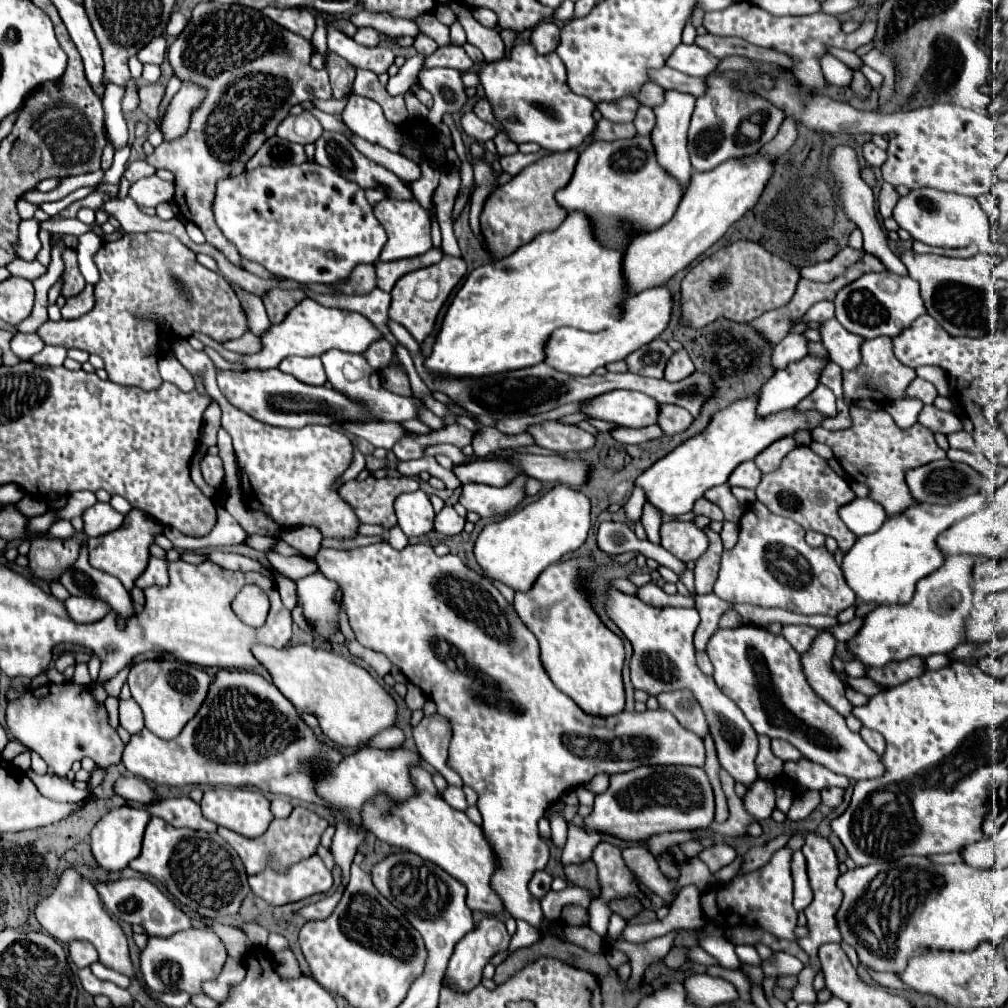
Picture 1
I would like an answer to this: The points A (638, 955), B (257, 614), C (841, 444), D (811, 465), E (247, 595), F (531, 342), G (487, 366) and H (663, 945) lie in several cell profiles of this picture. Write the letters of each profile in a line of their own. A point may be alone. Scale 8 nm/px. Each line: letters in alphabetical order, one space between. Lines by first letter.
A H
B E
C
D
F G

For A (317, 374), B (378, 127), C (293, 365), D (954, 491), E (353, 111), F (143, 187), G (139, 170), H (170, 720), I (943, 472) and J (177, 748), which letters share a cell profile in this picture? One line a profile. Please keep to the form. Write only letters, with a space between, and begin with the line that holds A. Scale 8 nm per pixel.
A C
B E
D I
F
G
H
J

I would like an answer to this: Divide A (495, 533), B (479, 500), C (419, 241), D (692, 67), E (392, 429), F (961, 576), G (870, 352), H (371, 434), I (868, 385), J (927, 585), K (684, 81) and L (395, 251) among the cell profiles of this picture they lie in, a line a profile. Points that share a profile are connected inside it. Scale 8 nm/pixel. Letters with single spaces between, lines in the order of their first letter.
A
B
C L
D
E H
F J
G I
K

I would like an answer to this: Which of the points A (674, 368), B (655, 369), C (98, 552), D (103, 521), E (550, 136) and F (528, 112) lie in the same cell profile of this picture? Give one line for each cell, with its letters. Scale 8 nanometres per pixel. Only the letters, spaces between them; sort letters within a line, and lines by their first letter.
A
B
C
D
E F

